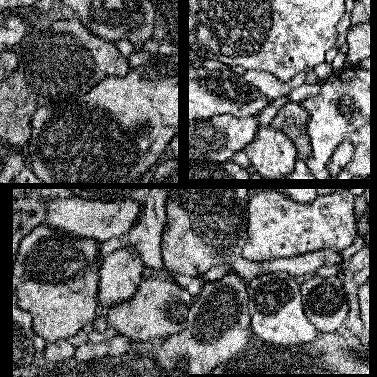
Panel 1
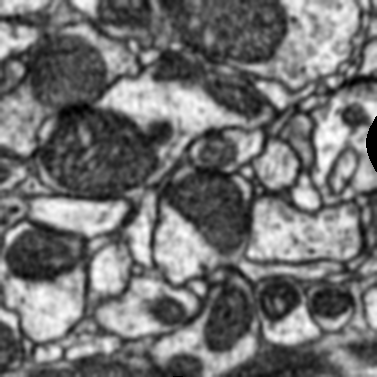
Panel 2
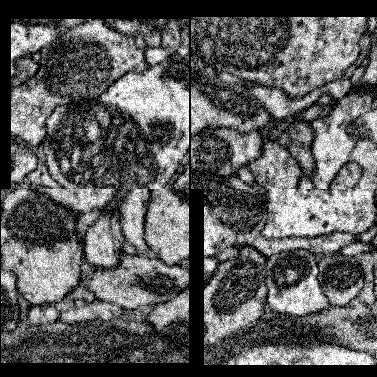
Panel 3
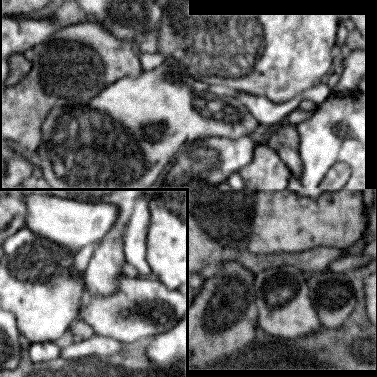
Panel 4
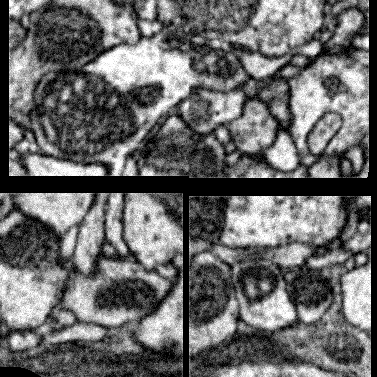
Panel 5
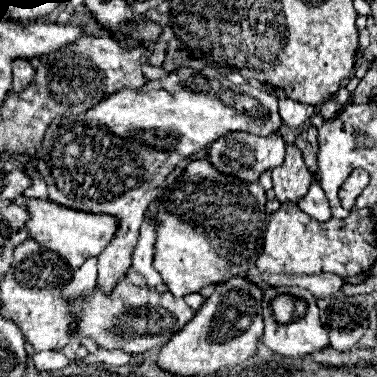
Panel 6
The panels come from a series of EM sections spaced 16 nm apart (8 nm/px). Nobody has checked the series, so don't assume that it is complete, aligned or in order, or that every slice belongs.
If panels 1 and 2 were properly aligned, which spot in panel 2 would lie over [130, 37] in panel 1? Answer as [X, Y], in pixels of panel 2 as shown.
[139, 36]

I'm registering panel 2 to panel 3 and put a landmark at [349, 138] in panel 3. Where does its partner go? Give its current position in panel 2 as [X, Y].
[346, 123]

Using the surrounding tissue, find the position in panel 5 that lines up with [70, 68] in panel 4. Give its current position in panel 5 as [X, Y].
[66, 35]

